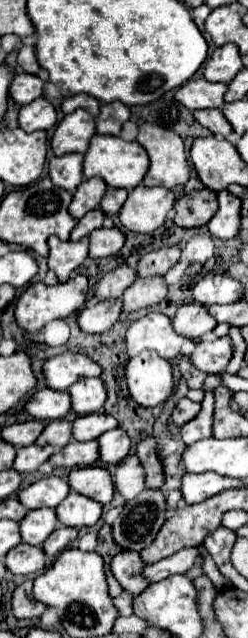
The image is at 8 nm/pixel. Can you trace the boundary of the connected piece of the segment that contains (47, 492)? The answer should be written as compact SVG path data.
M46 477L18 493L18 499L26 509L58 507L70 493L70 485L60 477Z

